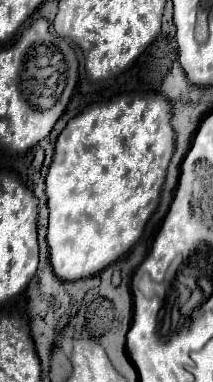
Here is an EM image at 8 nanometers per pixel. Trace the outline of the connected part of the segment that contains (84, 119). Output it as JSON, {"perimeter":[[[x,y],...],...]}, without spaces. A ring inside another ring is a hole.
{"perimeter":[[[124,93],[88,105],[81,114],[71,118],[59,134],[55,154],[47,172],[47,244],[51,266],[59,280],[73,282],[99,274],[103,268],[127,254],[143,236],[147,220],[159,206],[165,172],[175,150],[171,110],[171,102],[165,100],[161,94]]]}

